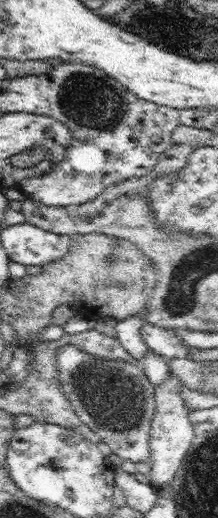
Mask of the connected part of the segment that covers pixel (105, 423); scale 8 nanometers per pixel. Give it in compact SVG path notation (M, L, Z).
M64 344L64 346L56 348L56 354L61 388L81 423L90 427L100 437L101 442L106 443L112 452L122 458L123 461L146 462L150 465L148 440L153 414L155 413L155 387L144 375L141 364L92 357L92 355L71 344Z

